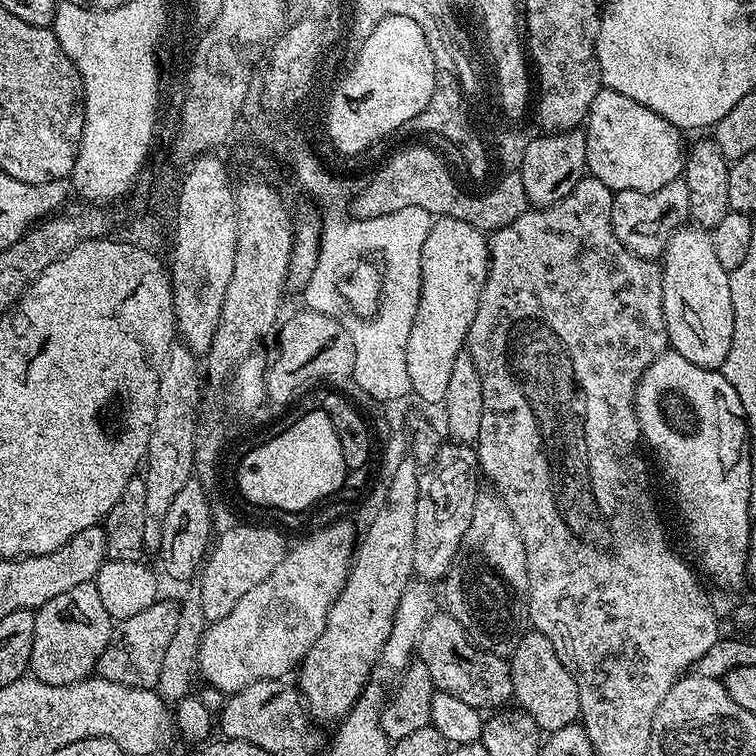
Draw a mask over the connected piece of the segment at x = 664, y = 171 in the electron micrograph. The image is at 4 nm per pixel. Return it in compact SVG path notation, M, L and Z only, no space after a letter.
M601 87L591 103L584 133L587 138L587 171L613 192L626 189L652 193L683 175L686 144L682 142L681 129L674 127L649 107L642 106L641 103L624 94L618 94L617 91Z

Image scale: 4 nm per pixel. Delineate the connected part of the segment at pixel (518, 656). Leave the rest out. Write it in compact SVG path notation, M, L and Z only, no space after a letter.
M528 630L516 642L516 649L510 654L512 666L512 695L515 703L537 723L541 733L547 734L554 730L562 730L562 726L577 723L580 718L580 695L578 682L574 682L572 675L562 666L558 654L554 650L554 642L546 638L546 634L535 630Z

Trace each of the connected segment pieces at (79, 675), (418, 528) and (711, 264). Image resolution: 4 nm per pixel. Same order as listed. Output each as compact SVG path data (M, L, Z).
M95 583L65 590L63 594L58 594L58 598L50 598L50 602L35 609L35 614L34 650L30 654L31 675L50 686L66 686L89 679L102 650L106 650L114 627L112 616L106 614L106 606L102 606Z
M444 442L438 450L432 465L425 467L420 473L418 482L418 514L414 514L414 566L413 573L421 581L443 581L450 570L450 562L454 562L454 554L458 554L458 546L462 546L462 534L466 534L466 526L470 526L470 514L474 514L474 502L478 485L478 465L476 450L471 444Z
M682 226L672 237L666 246L662 257L662 314L666 318L666 334L671 351L682 354L686 362L694 362L694 366L702 366L713 370L723 369L726 362L726 354L730 354L730 342L734 338L734 302L730 298L729 272L718 262L718 254L714 251L714 242L712 241L711 231L705 230L699 226Z

